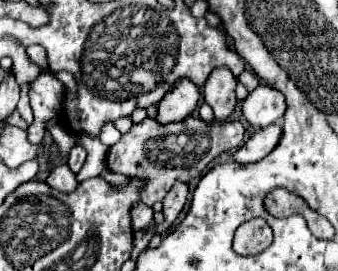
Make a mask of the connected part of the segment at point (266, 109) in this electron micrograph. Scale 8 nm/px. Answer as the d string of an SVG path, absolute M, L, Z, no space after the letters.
M259 83L243 101L243 117L253 127L267 127L279 121L285 113L285 97L281 91Z

